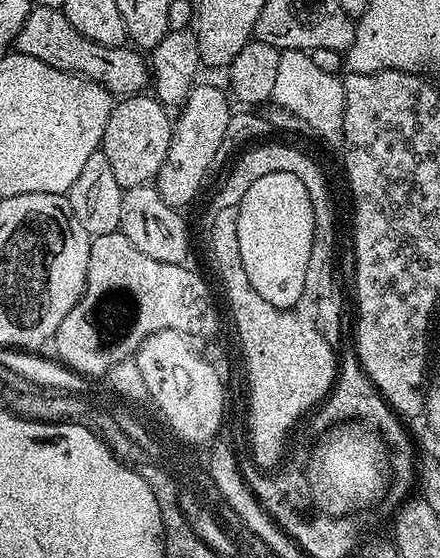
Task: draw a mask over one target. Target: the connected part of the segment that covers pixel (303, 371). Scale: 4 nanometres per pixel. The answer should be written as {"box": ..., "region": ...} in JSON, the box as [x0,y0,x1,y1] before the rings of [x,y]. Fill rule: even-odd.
{"box":[221,142,339,470],"region":[[[268,142],[260,143],[255,148],[259,152],[259,156],[263,156],[263,160],[275,160],[275,168],[279,168],[279,174],[294,174],[295,180],[299,180],[304,184],[303,192],[307,192],[307,204],[311,204],[311,248],[307,248],[307,268],[303,268],[303,288],[299,289],[299,296],[295,296],[295,300],[291,300],[291,304],[275,304],[275,300],[266,300],[263,296],[263,292],[259,292],[255,288],[255,280],[251,280],[251,275],[247,272],[247,266],[241,264],[239,268],[243,268],[243,280],[222,280],[221,284],[224,291],[227,291],[227,298],[229,300],[229,306],[235,320],[235,328],[239,336],[239,342],[241,344],[241,350],[243,352],[243,358],[245,360],[245,368],[247,370],[247,380],[249,382],[249,440],[251,442],[251,452],[249,452],[251,459],[259,468],[264,470],[271,470],[278,467],[278,462],[282,461],[287,448],[287,434],[289,430],[309,413],[312,408],[316,407],[330,392],[332,385],[334,384],[335,377],[338,373],[339,360],[335,348],[327,348],[325,342],[321,340],[321,336],[315,332],[315,326],[313,322],[316,319],[318,306],[315,304],[319,294],[323,292],[323,288],[329,284],[329,272],[335,268],[335,257],[337,254],[337,247],[335,248],[335,218],[333,216],[333,204],[331,202],[331,194],[327,186],[327,180],[319,168],[318,164],[305,153],[299,149],[289,146],[287,144],[267,144]]]}

